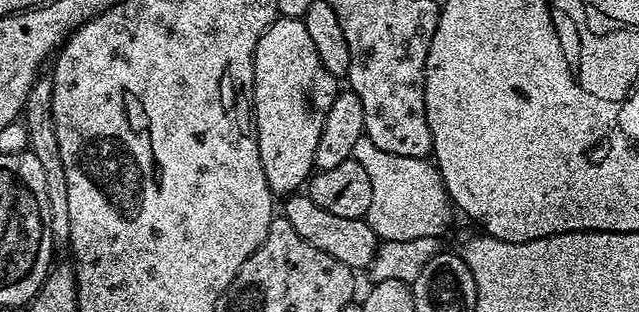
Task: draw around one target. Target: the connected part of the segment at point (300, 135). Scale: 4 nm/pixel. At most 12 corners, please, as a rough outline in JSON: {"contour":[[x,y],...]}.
{"contour":[[278,16],[253,56],[269,190],[308,182],[338,78],[304,20]]}

